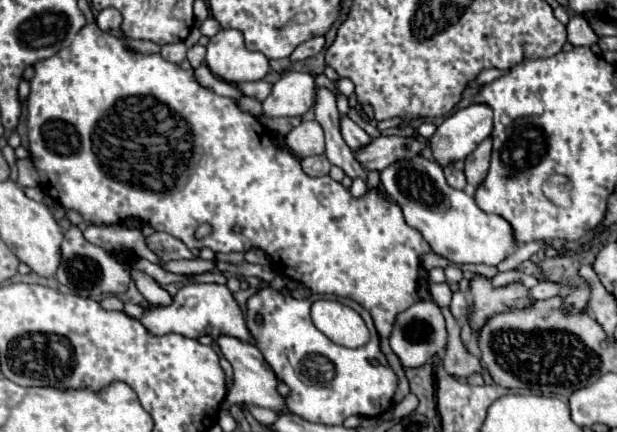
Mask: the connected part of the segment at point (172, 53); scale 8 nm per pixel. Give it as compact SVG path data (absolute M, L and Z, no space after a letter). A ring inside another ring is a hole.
M174 43L174 45L164 45L160 55L166 59L166 61L172 61L172 63L182 63L186 59L186 45L184 43Z

